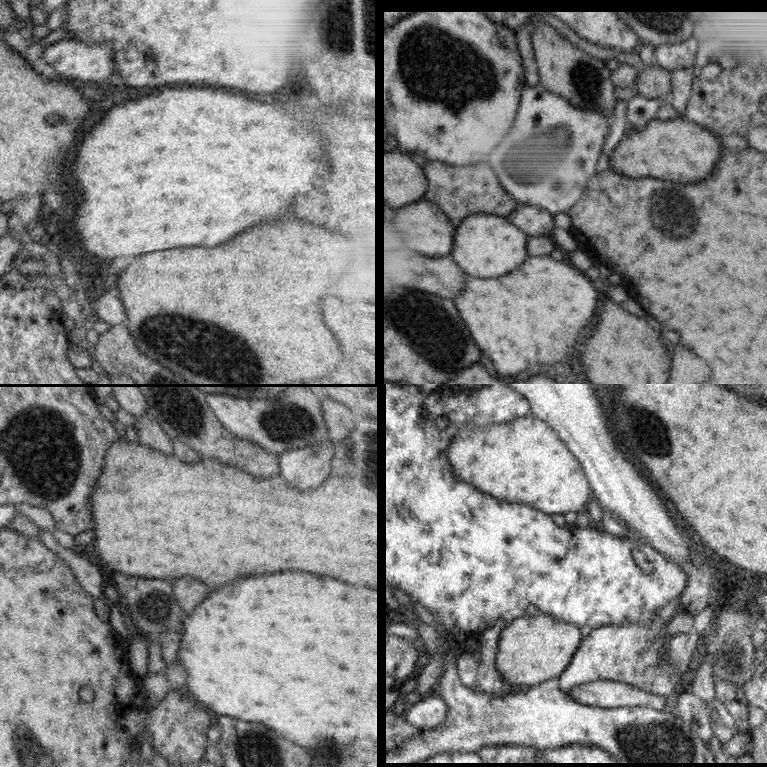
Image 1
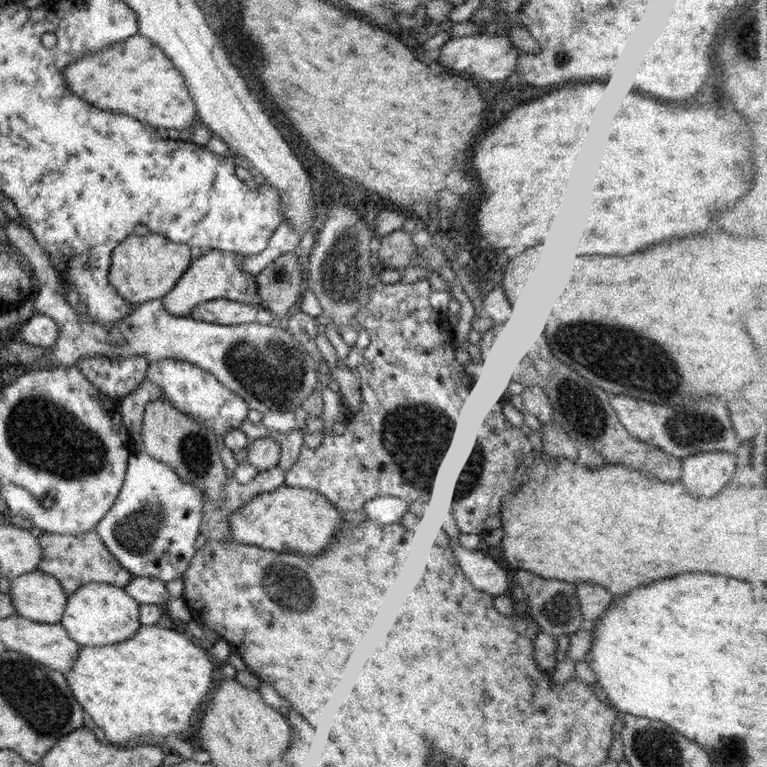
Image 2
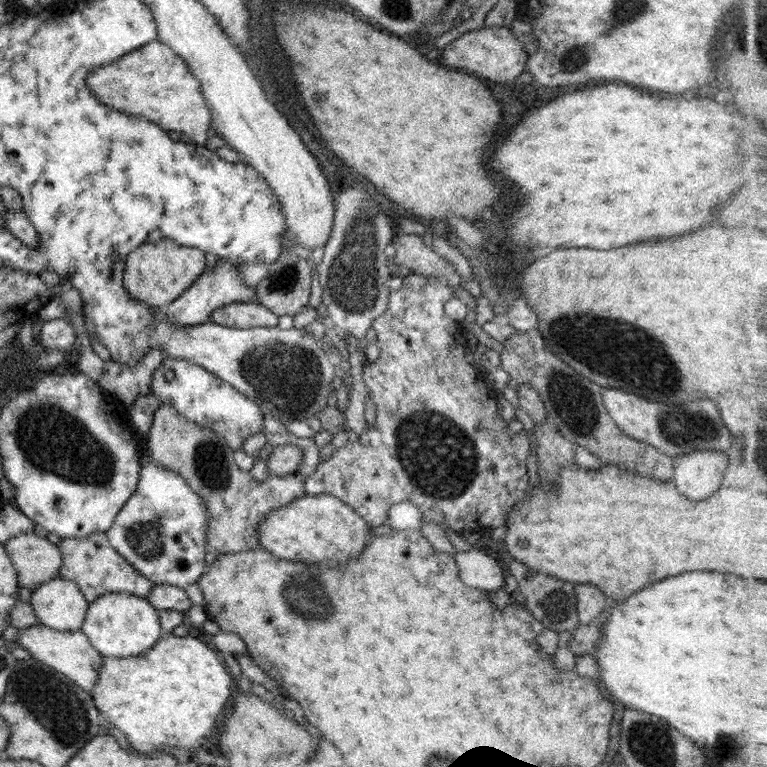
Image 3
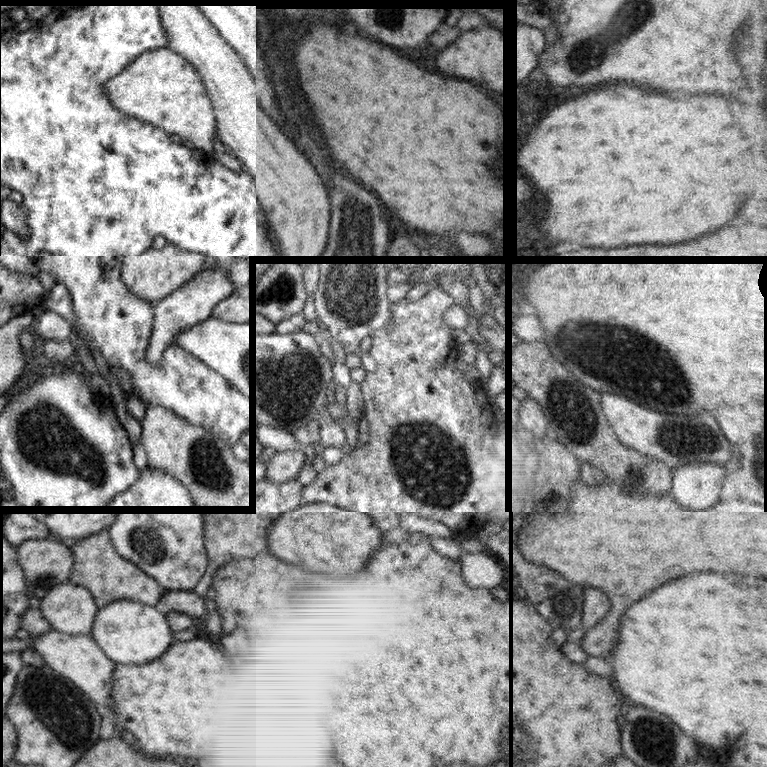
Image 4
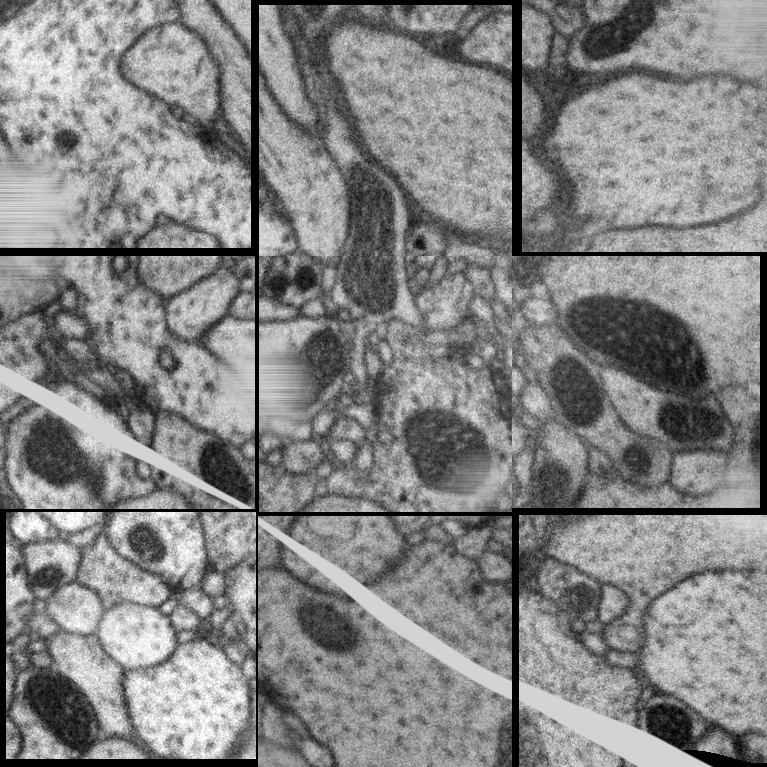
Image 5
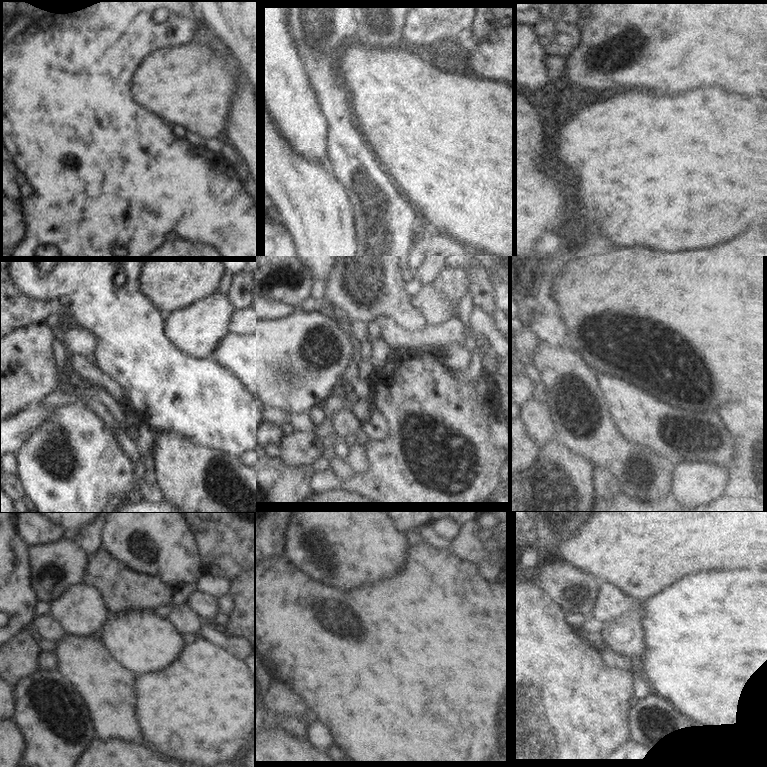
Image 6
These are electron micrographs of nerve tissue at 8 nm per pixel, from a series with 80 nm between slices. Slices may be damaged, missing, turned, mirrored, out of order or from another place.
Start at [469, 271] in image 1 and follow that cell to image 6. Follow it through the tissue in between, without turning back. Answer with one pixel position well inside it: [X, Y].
[143, 643]

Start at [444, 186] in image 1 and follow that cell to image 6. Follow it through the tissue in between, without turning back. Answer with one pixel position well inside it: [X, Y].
[121, 588]

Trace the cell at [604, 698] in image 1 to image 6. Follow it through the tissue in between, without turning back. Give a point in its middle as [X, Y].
[249, 321]

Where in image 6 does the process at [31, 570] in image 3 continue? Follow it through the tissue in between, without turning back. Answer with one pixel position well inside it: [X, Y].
[54, 567]

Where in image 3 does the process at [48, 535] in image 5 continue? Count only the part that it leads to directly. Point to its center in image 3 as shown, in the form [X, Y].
[10, 521]

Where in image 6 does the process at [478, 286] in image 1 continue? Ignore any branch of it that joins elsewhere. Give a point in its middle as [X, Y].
[203, 708]

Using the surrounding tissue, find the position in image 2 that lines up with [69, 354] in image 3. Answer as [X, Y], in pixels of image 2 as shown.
[60, 350]

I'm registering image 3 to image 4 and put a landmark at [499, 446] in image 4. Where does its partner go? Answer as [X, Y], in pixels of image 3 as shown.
[506, 439]

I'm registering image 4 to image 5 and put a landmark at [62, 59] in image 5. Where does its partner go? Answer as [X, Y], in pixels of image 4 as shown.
[59, 87]

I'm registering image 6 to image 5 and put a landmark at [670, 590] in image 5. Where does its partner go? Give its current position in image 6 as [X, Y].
[660, 588]

